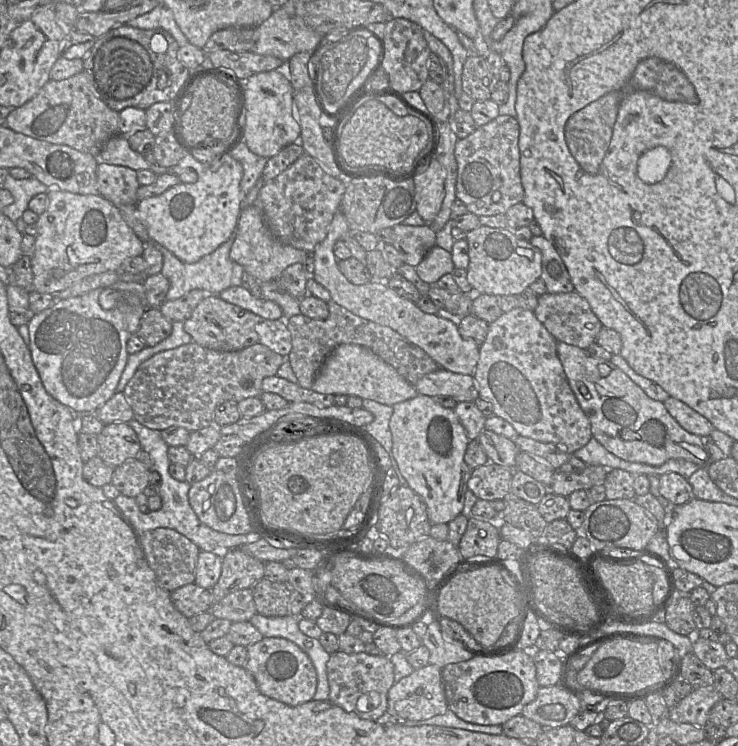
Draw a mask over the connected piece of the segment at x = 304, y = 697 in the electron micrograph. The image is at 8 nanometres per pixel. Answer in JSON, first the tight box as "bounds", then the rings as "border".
{"bounds":[244,637,317,707],"border":[[[264,637],[249,645],[244,668],[252,675],[258,690],[268,698],[294,707],[314,700],[317,673],[308,655],[295,643],[280,637]]]}

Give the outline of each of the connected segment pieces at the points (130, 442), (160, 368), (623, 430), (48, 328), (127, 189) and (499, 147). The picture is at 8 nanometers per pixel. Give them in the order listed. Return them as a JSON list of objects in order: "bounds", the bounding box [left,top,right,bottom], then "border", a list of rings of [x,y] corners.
[{"bounds":[97,422,142,467],"border":[[[127,422],[104,425],[97,435],[98,456],[109,466],[117,467],[127,459],[137,458],[142,450],[134,429]]]},{"bounds":[123,342,286,432],"border":[[[191,342],[161,351],[142,362],[123,392],[133,409],[134,419],[142,425],[155,430],[179,426],[194,432],[215,424],[214,411],[220,403],[259,397],[263,392],[263,379],[277,375],[278,369],[286,359],[260,342],[239,351],[218,351]]]},{"bounds":[557,342,711,467],"border":[[[564,342],[557,343],[557,353],[563,366],[569,385],[576,399],[588,417],[594,437],[609,452],[629,461],[660,466],[670,459],[684,459],[700,467],[707,467],[711,462],[706,447],[706,440],[684,430],[669,414],[663,402],[651,399],[621,369],[609,360],[590,357],[586,350]]]},{"bounds":[28,281,148,413],"border":[[[117,281],[111,285],[125,294],[125,301],[105,310],[99,305],[104,288],[83,295],[59,299],[28,322],[29,349],[46,391],[74,413],[95,413],[115,393],[129,353],[127,342],[139,328],[148,309],[143,281]]]},{"bounds":[97,162,139,206],"border":[[[99,162],[97,166],[99,194],[115,206],[137,205],[139,183],[137,171],[120,165]]]},{"bounds":[455,115,524,216],"border":[[[498,115],[492,121],[477,127],[474,132],[472,132],[467,137],[457,140],[455,144],[455,158],[457,161],[456,198],[464,203],[469,212],[477,216],[505,214],[511,206],[523,201],[524,188],[520,177],[519,134],[520,128],[516,117],[512,117],[509,115]]]}]

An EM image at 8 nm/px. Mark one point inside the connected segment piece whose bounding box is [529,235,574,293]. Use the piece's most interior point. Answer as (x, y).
(555, 275)

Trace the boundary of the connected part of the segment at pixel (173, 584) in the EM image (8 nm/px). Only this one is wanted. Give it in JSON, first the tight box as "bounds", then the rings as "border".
{"bounds":[141,527,200,593],"border":[[[160,527],[141,534],[141,544],[149,567],[154,571],[158,585],[170,593],[177,588],[195,581],[195,570],[200,549],[187,537],[178,531]]]}

